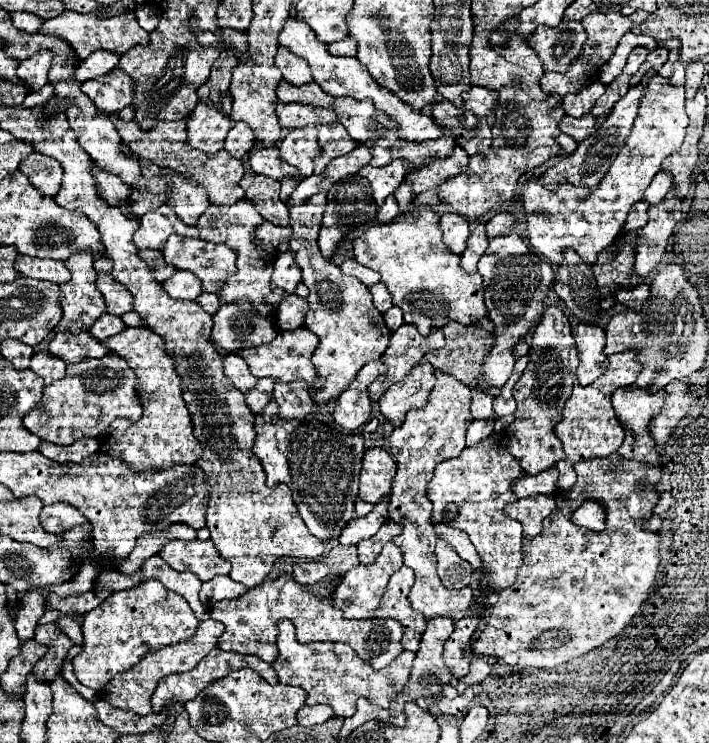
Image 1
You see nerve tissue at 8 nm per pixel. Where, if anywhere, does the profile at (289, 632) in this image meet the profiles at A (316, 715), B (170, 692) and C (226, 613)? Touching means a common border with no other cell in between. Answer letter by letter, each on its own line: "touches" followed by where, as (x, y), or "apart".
A: touches (323, 703)
B: touches (274, 672)
C: touches (326, 642)

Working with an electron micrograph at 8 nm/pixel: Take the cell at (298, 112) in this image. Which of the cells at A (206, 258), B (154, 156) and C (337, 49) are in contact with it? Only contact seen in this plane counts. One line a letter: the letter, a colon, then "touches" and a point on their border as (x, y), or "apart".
A: apart
B: apart
C: apart

